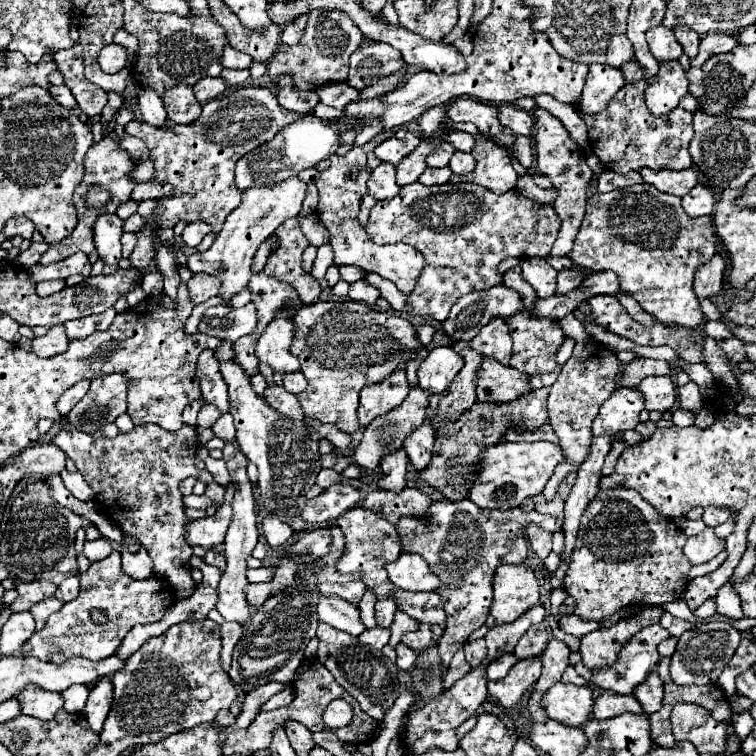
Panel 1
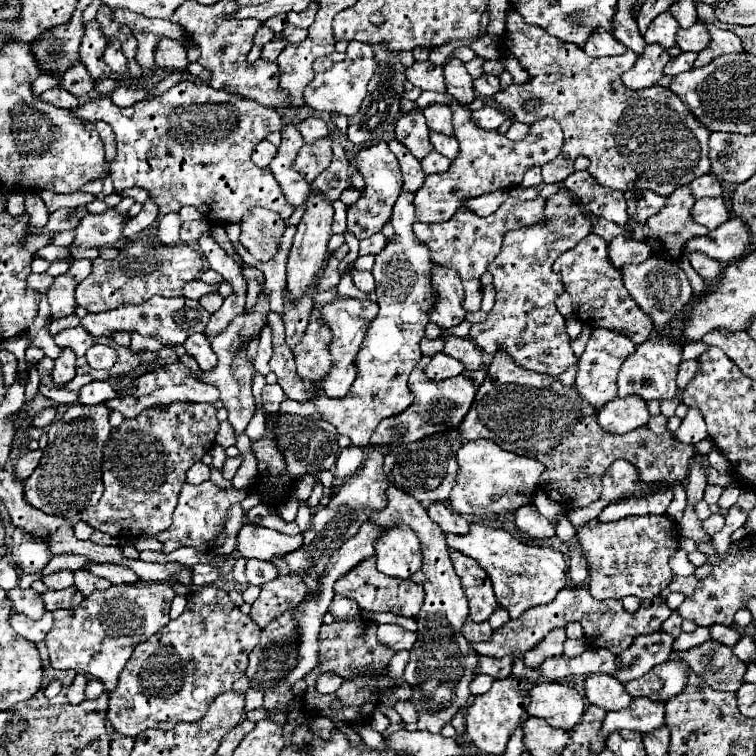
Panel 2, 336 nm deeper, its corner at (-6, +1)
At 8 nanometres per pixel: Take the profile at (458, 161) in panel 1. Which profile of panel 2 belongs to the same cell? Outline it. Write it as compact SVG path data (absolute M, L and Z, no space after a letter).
M431 132L431 144L435 146L437 152L441 152L443 156L447 156L449 160L453 160L459 154L459 144L457 144L457 140L453 136Z

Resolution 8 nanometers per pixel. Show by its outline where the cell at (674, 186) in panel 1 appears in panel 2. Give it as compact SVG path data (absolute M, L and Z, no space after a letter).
M705 174L705 176L699 176L695 178L691 184L689 184L691 192L695 198L703 198L703 196L721 196L723 188L719 184L719 180L713 176L713 174Z

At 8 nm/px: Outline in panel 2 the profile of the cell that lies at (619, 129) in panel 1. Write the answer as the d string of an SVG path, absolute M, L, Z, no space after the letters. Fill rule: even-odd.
M509 10L505 30L507 48L529 72L529 82L525 86L509 86L493 94L493 100L519 122L531 124L531 120L551 116L565 132L561 154L543 166L543 182L559 184L571 176L577 156L591 160L589 174L601 186L623 192L645 188L659 196L669 196L679 186L711 170L707 156L711 132L693 118L689 108L669 88L629 90L621 82L621 74L637 60L633 50L621 56L589 58L579 46L569 46L539 26L525 24L515 10ZM529 98L537 98L541 106L537 110L525 110Z

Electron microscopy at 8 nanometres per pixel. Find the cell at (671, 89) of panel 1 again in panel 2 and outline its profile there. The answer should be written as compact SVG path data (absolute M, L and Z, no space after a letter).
M647 44L641 54L637 54L635 66L621 74L621 80L627 88L639 90L639 88L649 88L657 84L657 80L663 76L665 64L671 60L671 56L657 44Z

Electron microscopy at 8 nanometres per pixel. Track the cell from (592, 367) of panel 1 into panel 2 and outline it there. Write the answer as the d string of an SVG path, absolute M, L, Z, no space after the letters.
M595 328L591 334L591 340L585 346L585 352L579 358L575 386L577 386L577 392L581 394L581 398L585 398L597 410L601 406L605 406L609 400L613 400L617 396L617 372L619 372L621 364L625 362L625 358L633 352L635 352L635 344L627 336L605 330L605 328Z

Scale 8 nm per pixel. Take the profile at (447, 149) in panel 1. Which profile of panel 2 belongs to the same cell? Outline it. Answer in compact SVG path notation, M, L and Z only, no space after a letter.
M419 110L403 114L395 122L393 132L395 140L407 146L417 160L423 160L433 150L433 144L429 142L429 128L425 124L425 116Z

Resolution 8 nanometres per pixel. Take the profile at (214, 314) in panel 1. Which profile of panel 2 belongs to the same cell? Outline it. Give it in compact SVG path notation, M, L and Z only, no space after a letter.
M153 296L151 300L139 304L139 306L119 306L109 312L99 312L99 314L87 314L81 320L81 326L93 334L95 338L99 336L113 336L117 332L139 332L143 336L155 336L161 338L163 346L177 346L183 344L189 334L203 332L207 322L209 322L209 312L203 310L203 306L197 300L189 298L163 298L163 296Z

